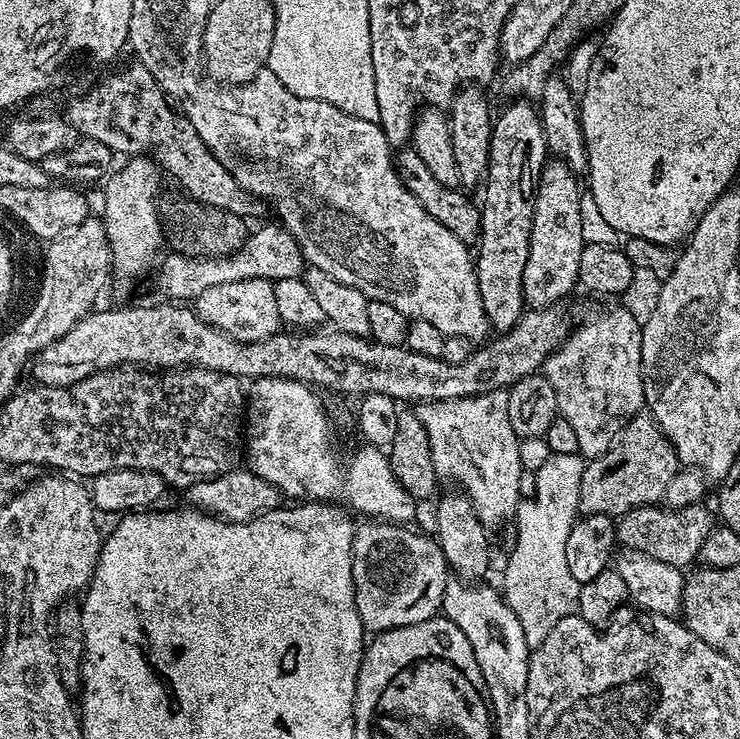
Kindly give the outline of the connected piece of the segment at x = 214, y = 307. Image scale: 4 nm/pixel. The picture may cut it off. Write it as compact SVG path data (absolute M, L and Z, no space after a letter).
M250 278L242 282L222 282L222 286L212 286L204 290L194 301L196 317L211 328L225 332L230 338L249 344L255 340L265 340L281 327L275 302L273 281L262 278Z

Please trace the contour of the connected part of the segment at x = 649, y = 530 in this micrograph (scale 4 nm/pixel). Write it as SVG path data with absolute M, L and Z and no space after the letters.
M703 503L685 508L665 508L663 506L645 506L623 513L616 520L616 542L621 549L629 552L650 554L650 558L658 558L658 562L670 562L670 566L681 570L687 564L697 563L702 542L714 527L714 512L704 508Z

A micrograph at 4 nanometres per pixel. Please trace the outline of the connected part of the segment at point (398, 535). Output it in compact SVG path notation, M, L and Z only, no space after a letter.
M379 518L373 519L371 522L364 522L364 525L357 527L352 534L352 589L354 590L354 598L356 599L356 609L358 610L358 618L364 623L364 631L368 634L375 634L378 632L385 632L391 628L398 626L410 626L418 622L426 622L432 619L441 611L440 603L444 597L450 569L448 563L444 560L444 555L440 549L440 545L436 543L431 535L419 536L416 532L411 532L411 527L402 524L393 524L385 522Z

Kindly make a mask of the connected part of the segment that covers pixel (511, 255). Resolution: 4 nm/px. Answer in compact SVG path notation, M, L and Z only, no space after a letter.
M516 98L508 103L512 104L506 105L501 112L497 111L492 121L488 167L486 179L482 184L484 204L479 205L480 238L474 252L474 271L478 282L477 291L481 295L482 309L485 311L489 325L495 330L497 328L497 333L500 334L510 331L526 311L524 295L521 294L522 270L526 268L526 254L530 254L530 226L536 201L536 184L540 180L540 172L546 163L546 145L539 111L533 105L531 108L528 105L531 103L524 98Z

